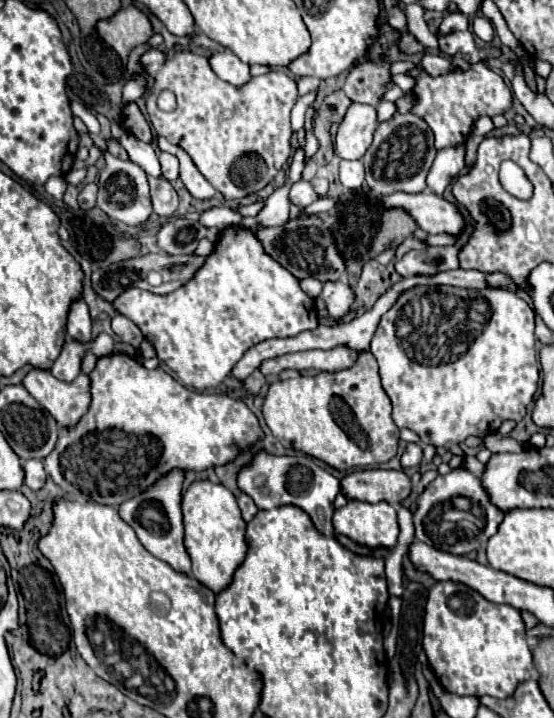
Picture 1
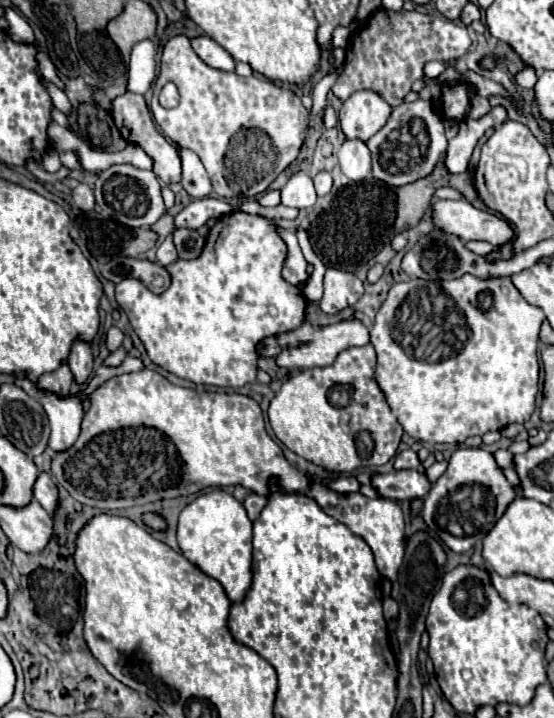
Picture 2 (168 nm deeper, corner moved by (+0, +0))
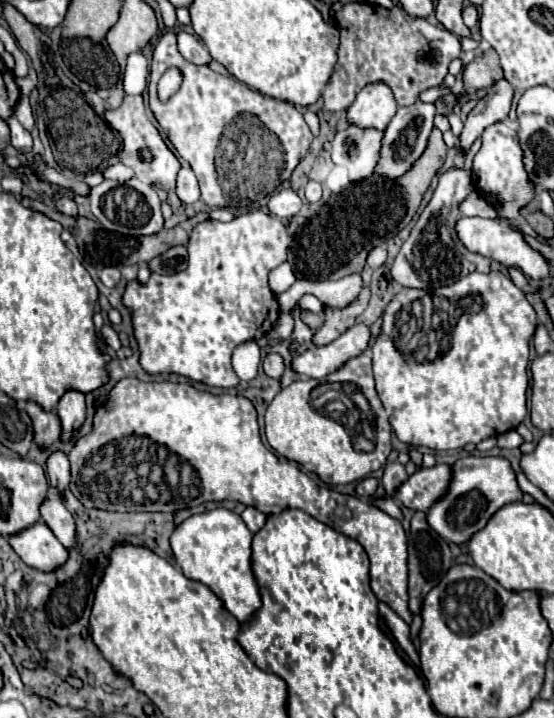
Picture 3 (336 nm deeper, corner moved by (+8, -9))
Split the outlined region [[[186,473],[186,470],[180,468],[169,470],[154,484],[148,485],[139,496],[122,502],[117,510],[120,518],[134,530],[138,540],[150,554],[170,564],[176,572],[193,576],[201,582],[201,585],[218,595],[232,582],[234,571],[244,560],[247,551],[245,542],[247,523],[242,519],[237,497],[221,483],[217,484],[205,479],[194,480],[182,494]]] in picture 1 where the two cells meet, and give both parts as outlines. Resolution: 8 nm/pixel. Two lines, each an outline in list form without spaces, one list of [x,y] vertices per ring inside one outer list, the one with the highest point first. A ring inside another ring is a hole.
[[[173,468],[160,476],[152,485],[144,489],[139,496],[122,502],[117,507],[119,516],[134,530],[138,540],[154,557],[170,564],[176,572],[190,576],[192,574],[192,560],[184,541],[184,521],[181,507],[182,484],[187,471]]]
[[[194,480],[181,502],[184,521],[184,541],[192,560],[192,574],[201,585],[218,595],[230,582],[234,571],[244,560],[247,545],[247,523],[241,516],[237,497],[221,483],[210,480]]]

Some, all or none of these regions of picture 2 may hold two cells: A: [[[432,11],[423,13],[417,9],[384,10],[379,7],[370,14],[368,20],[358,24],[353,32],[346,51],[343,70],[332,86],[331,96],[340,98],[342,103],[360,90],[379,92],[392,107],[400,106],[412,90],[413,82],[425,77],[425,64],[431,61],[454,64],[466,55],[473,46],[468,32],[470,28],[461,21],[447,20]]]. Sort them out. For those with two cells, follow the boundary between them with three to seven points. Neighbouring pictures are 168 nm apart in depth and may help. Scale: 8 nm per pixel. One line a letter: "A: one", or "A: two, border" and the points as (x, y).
A: one

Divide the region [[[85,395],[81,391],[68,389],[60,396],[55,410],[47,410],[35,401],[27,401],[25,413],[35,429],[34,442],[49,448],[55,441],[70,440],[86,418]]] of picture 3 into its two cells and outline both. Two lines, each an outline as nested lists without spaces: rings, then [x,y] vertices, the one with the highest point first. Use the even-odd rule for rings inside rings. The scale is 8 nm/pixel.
[[[68,389],[58,400],[55,411],[61,422],[60,439],[63,442],[70,440],[85,421],[87,410],[84,396],[81,391]]]
[[[27,401],[25,413],[35,429],[34,442],[43,448],[49,448],[60,439],[61,422],[55,410],[47,410],[35,401]]]

